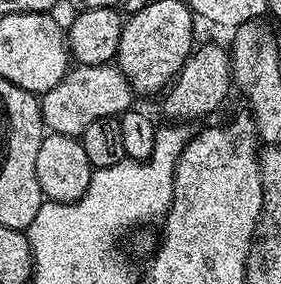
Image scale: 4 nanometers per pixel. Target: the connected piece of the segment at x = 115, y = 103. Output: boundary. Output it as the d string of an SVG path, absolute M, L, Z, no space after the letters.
M75 64L52 91L41 94L43 126L51 133L81 138L84 127L96 123L96 119L118 117L135 104L136 94L117 64Z

